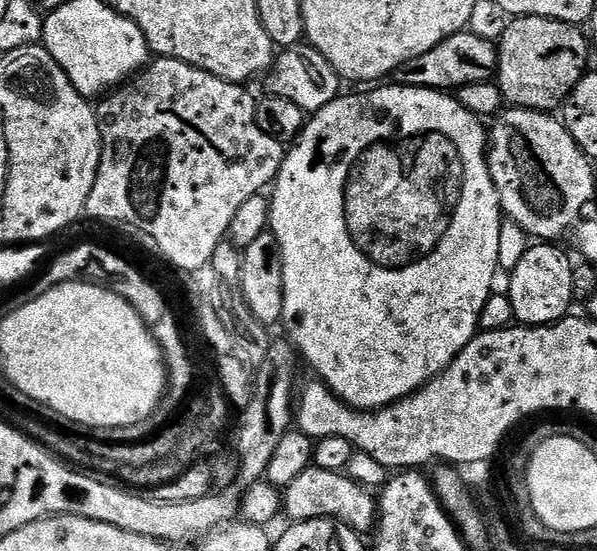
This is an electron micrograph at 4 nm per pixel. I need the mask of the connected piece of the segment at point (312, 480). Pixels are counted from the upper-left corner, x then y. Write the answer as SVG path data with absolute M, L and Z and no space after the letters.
M308 466L302 470L294 481L291 481L283 488L283 512L284 515L290 516L290 521L300 522L306 518L332 518L339 520L341 523L353 528L355 531L368 534L374 531L375 525L379 520L379 504L373 496L365 488L360 488L353 480L348 480L348 475L340 472L328 472L322 468L314 468Z

